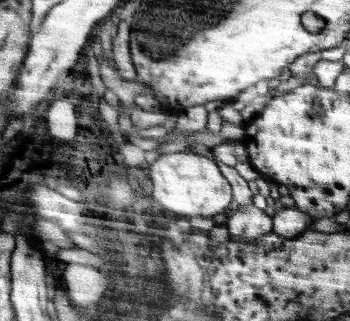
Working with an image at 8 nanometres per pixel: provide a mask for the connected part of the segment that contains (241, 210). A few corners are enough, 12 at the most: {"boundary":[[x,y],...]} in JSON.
{"boundary":[[250,204],[236,208],[230,236],[258,244],[273,221]]}

